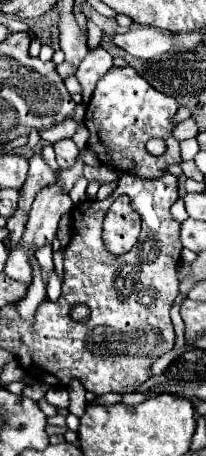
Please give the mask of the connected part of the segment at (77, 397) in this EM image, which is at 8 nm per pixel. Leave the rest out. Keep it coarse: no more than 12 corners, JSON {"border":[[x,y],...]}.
{"border":[[77,379],[68,387],[68,410],[81,417],[87,406],[86,390]]}

